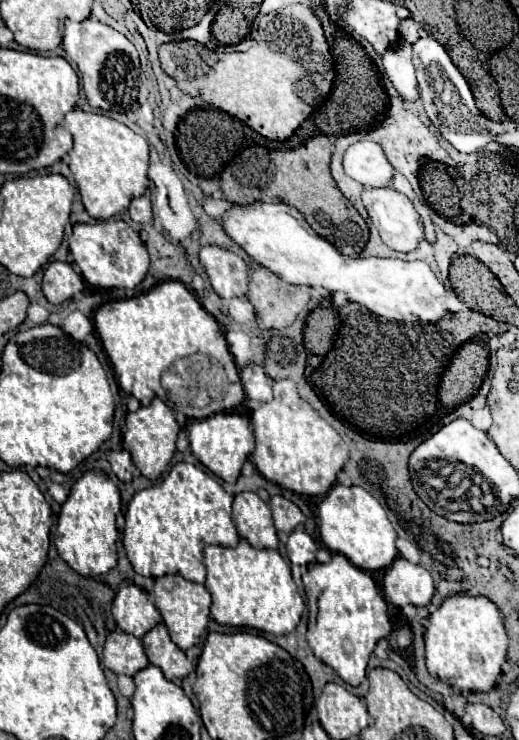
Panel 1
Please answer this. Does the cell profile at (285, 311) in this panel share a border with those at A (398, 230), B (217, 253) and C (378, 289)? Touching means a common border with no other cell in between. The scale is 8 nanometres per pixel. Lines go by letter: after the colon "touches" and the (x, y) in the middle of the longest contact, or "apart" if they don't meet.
A: apart
B: touches (249, 280)
C: touches (280, 278)

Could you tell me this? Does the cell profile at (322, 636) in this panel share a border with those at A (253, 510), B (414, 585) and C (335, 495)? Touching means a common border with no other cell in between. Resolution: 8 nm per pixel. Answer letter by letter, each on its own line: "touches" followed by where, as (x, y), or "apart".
A: apart
B: touches (383, 595)
C: touches (351, 562)

